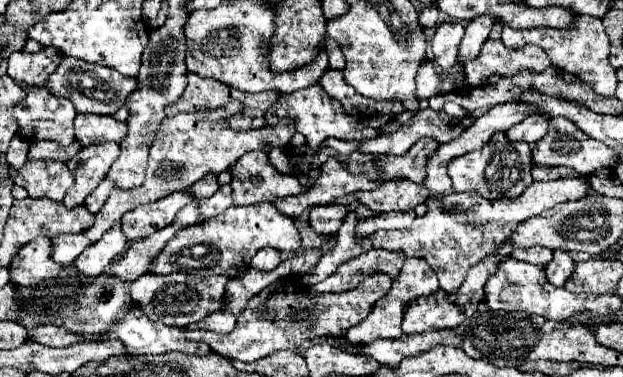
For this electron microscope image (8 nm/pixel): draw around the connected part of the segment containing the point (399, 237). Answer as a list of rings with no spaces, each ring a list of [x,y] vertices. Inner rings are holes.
[[[561,178],[553,182],[533,182],[525,188],[525,192],[517,198],[501,198],[487,200],[473,192],[451,192],[441,194],[441,198],[427,200],[427,214],[423,218],[415,218],[411,228],[405,230],[379,230],[369,236],[373,248],[383,248],[389,252],[403,252],[407,258],[423,258],[431,270],[439,278],[439,286],[445,292],[455,292],[471,266],[483,262],[493,252],[497,252],[505,242],[509,242],[511,234],[525,220],[541,214],[547,208],[553,208],[559,202],[577,200],[589,192],[587,178]]]

